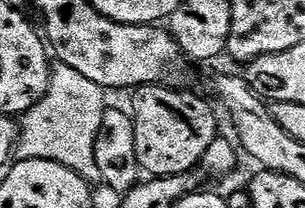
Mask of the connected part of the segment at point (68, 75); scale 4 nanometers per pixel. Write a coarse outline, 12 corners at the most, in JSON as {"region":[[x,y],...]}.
{"region":[[57,63],[19,121],[19,159],[99,185],[105,89]]}

